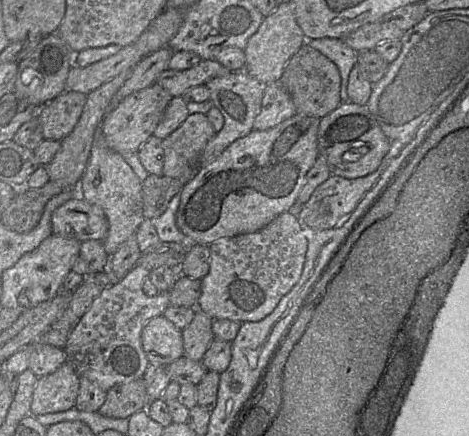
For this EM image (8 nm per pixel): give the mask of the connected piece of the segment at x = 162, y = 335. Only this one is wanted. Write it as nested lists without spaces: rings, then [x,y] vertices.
[[[163,315],[149,320],[142,331],[142,345],[152,365],[168,366],[184,356],[182,330]]]

